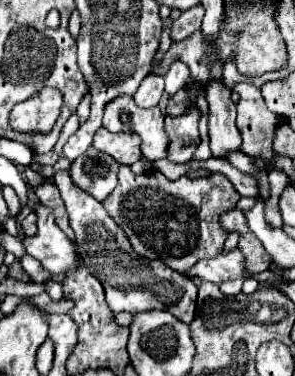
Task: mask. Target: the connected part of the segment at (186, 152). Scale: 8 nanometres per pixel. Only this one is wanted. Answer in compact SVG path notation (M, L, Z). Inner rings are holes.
M189 79L185 85L191 103L187 107L185 115L179 117L167 117L165 119L165 131L171 139L171 147L169 147L169 155L167 159L173 163L187 163L193 159L193 153L199 145L199 117L201 111L197 107L197 91L205 93L205 83L197 81L197 79Z

